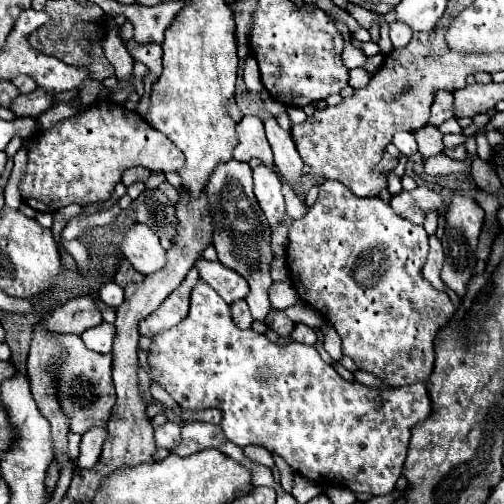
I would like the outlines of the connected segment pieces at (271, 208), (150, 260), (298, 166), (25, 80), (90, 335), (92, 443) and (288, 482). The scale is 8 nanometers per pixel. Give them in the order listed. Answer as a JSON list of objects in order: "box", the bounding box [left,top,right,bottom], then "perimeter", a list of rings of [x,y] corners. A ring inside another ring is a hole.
[{"box":[254,165,294,257],"perimeter":[[[266,165],[254,167],[254,195],[272,227],[274,253],[276,257],[282,257],[284,251],[280,251],[280,247],[288,245],[288,229],[292,227],[294,219],[286,213],[282,181],[272,167]]]},{"box":[122,225,166,275],"perimeter":[[[134,225],[122,241],[122,253],[142,275],[152,275],[166,267],[166,249],[160,245],[158,235],[146,225]]]},{"box":[264,117,302,195],"perimeter":[[[268,117],[264,121],[266,137],[270,141],[270,147],[274,151],[274,167],[280,171],[280,175],[292,185],[292,189],[300,195],[298,181],[302,175],[302,159],[298,155],[298,149],[292,141],[290,131],[284,131],[274,117]]]},{"box":[12,75,36,93],"perimeter":[[[18,75],[12,83],[20,89],[20,93],[32,93],[36,89],[36,81],[30,75]]]},{"box":[82,323,116,353],"perimeter":[[[100,323],[98,327],[86,329],[82,333],[82,339],[86,343],[88,349],[96,351],[96,353],[110,353],[112,351],[112,341],[116,335],[116,327],[110,323]]]},{"box":[78,427,108,469],"perimeter":[[[92,427],[90,431],[86,431],[82,435],[80,457],[78,457],[80,469],[94,467],[94,463],[100,459],[100,451],[102,451],[102,445],[104,445],[106,437],[108,437],[108,431],[104,427]]]},{"box":[273,454,294,493],"perimeter":[[[273,454],[273,458],[275,461],[276,467],[280,471],[280,483],[283,489],[290,493],[293,488],[293,481],[294,481],[294,471],[291,469],[291,467],[282,459],[282,457]]]}]

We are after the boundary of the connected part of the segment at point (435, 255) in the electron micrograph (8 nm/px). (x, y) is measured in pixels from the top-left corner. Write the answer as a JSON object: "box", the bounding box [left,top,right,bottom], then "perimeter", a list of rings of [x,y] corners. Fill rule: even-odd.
{"box":[424,235,446,291],"perimeter":[[[432,235],[432,237],[430,237],[430,253],[428,253],[428,259],[426,259],[426,265],[424,265],[424,277],[426,277],[426,281],[430,281],[432,287],[438,289],[438,291],[446,291],[446,285],[444,285],[442,279],[440,279],[442,263],[444,263],[442,245],[440,245],[438,237]]]}

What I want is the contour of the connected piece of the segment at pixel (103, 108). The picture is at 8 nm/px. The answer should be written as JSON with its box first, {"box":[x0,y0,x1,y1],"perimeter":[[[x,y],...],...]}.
{"box":[20,101,184,213],"perimeter":[[[96,101],[50,129],[38,129],[30,143],[20,197],[28,207],[42,213],[56,213],[72,203],[90,205],[110,199],[110,191],[130,167],[142,165],[166,173],[178,171],[184,163],[182,151],[164,133],[158,133],[138,113],[126,111],[124,105],[114,101]]]}

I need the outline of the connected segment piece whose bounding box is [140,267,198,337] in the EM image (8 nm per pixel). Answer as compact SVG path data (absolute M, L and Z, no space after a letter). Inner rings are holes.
M190 269L182 285L152 313L148 315L146 321L140 323L140 335L144 337L154 337L160 331L176 327L182 319L188 315L188 305L190 305L190 291L198 281L198 269Z

